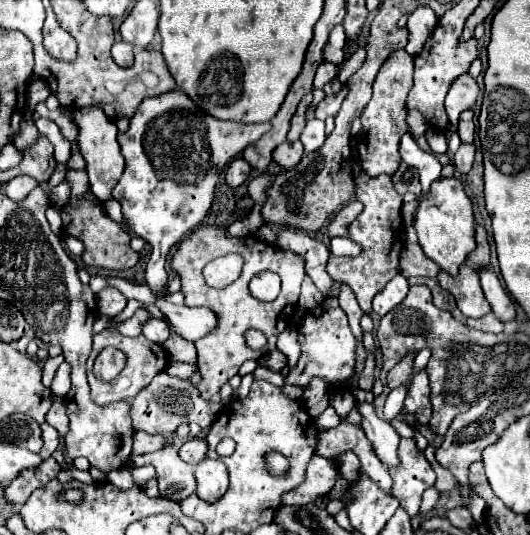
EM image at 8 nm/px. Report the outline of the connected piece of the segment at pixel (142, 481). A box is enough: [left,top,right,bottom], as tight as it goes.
[129,464,155,488]

